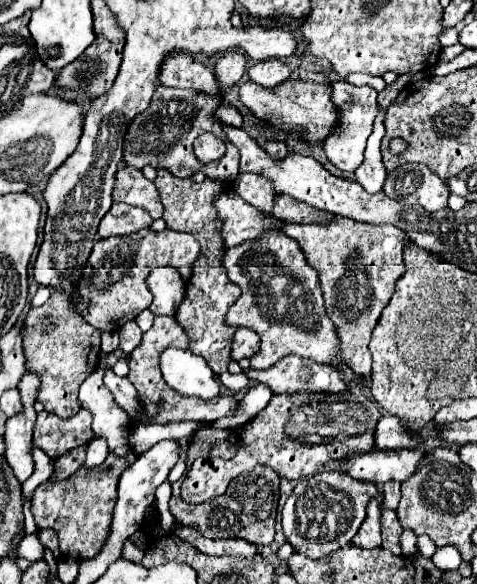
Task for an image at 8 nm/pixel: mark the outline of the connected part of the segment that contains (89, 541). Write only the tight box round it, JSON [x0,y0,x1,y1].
[32,454,130,560]

